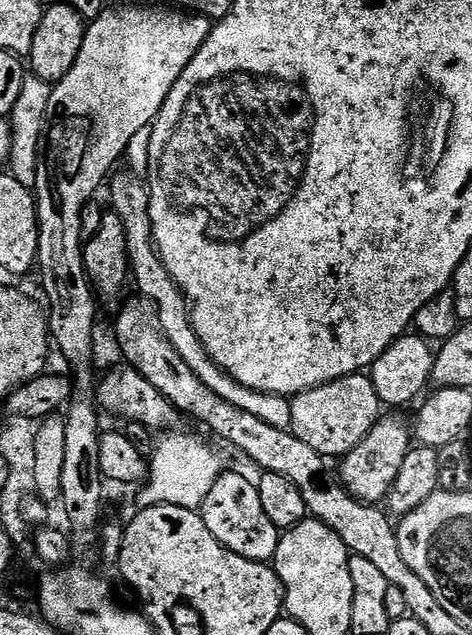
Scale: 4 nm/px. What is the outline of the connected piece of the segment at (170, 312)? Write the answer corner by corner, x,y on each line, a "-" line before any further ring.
134,171
127,173
116,172
110,178
111,205
110,208
125,223
125,239
127,240
127,254
131,260
131,277
133,285
139,288
138,292
154,303
159,312
159,322
163,333
173,343
173,347
193,367
193,371
209,387
209,391
216,393
225,403
233,403
241,411
249,411
249,415
257,415
257,419
265,419
278,429
291,428
291,402
285,397
276,397
274,393
259,393
256,389
245,387
234,381
229,374
223,372
211,356
203,349
195,328
191,325
189,316
189,302
179,290
175,280
165,271
165,267
159,262
159,255
155,252
155,243
151,240
151,220
149,219
149,191
147,182
140,174

